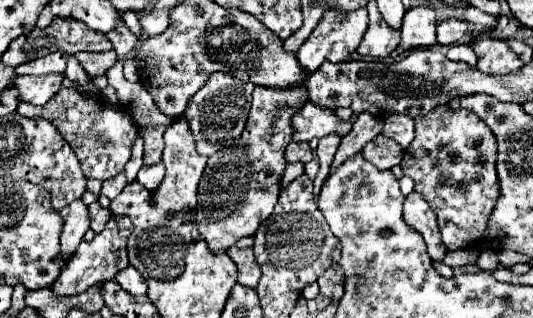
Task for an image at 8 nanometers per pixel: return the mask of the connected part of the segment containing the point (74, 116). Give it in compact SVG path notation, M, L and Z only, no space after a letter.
M61 88L45 106L33 106L21 102L17 106L17 112L21 116L41 116L49 122L55 124L55 128L63 134L63 138L73 146L73 152L77 154L81 168L85 170L87 178L97 178L97 180L107 180L123 172L129 156L131 156L131 146L137 136L137 126L127 116L123 110L111 108L105 100L101 98L87 98L75 88Z

